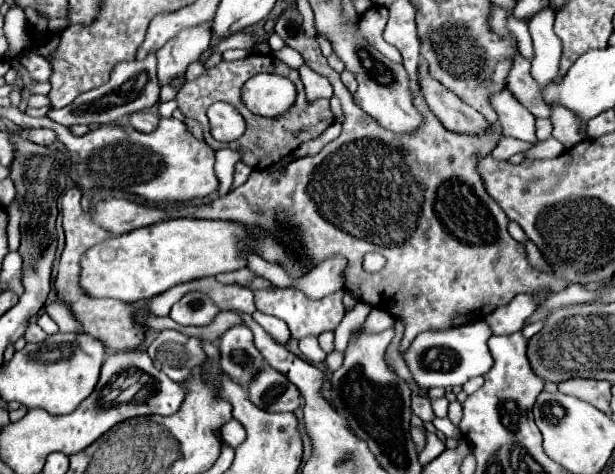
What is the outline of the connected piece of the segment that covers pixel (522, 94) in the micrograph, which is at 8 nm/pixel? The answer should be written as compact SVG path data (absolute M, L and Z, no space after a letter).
M516 54L508 78L510 78L508 90L512 90L514 98L524 108L528 108L530 114L534 114L534 118L548 118L550 116L550 108L546 106L546 102L542 98L542 90L540 90L538 82L530 74L530 62L526 58Z

